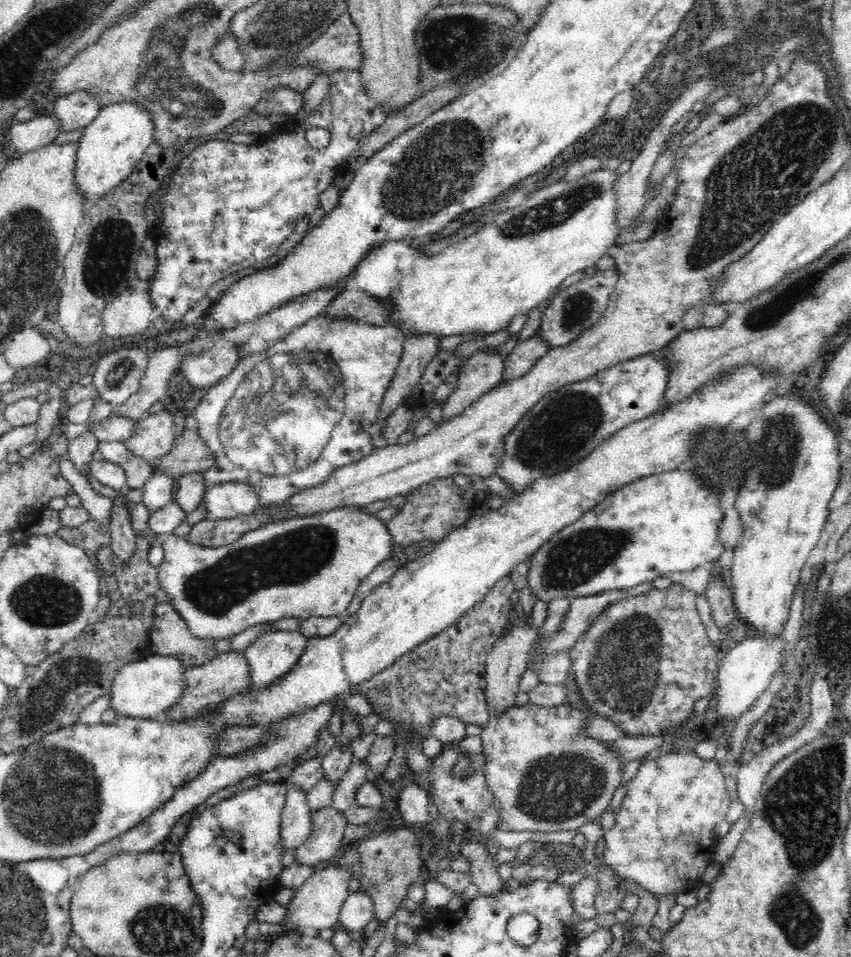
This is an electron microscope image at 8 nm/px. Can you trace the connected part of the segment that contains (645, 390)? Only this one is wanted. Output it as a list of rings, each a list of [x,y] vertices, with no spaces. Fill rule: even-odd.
[[[650,352],[644,353],[642,356],[638,356],[634,359],[623,360],[618,364],[614,364],[610,368],[603,370],[602,372],[597,372],[594,376],[590,376],[586,380],[580,380],[580,382],[575,382],[572,384],[567,384],[550,394],[547,394],[537,402],[528,412],[522,417],[522,420],[516,424],[516,428],[506,436],[504,440],[504,456],[500,460],[500,466],[496,470],[496,475],[502,480],[505,480],[512,487],[512,491],[516,494],[523,492],[532,481],[536,481],[540,478],[545,478],[546,476],[557,476],[570,468],[578,465],[583,459],[586,459],[592,452],[600,447],[600,443],[604,443],[610,436],[616,435],[616,432],[619,432],[625,426],[632,425],[633,423],[644,420],[646,416],[650,416],[652,412],[657,412],[661,408],[663,402],[665,388],[668,384],[668,375],[669,375],[669,362],[659,352]]]

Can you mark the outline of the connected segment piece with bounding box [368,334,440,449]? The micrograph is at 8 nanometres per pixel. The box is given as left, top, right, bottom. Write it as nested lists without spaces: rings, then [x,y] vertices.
[[[410,334],[410,336],[405,336],[401,361],[398,368],[396,368],[395,375],[392,377],[388,390],[385,392],[382,404],[379,408],[377,416],[378,420],[376,424],[372,424],[370,428],[368,428],[368,432],[370,432],[370,435],[372,436],[372,444],[374,444],[373,449],[389,446],[389,441],[383,436],[388,416],[390,416],[396,408],[399,408],[399,406],[402,405],[402,400],[404,400],[406,396],[412,394],[414,386],[420,382],[422,374],[426,372],[426,366],[428,366],[432,358],[436,356],[439,342],[440,338],[433,334]]]

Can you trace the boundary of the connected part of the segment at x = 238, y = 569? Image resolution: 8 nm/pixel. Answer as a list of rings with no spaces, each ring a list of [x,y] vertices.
[[[143,502],[138,504],[130,504],[126,506],[130,522],[136,532],[143,532],[148,537],[151,545],[159,544],[164,549],[164,561],[160,565],[159,574],[159,586],[166,592],[168,598],[170,598],[171,605],[178,611],[178,614],[187,621],[189,631],[200,638],[231,638],[240,634],[246,628],[252,628],[256,624],[266,624],[276,622],[276,620],[282,620],[282,618],[298,618],[301,620],[310,618],[311,616],[340,616],[347,617],[348,604],[352,602],[358,586],[362,584],[362,580],[365,580],[367,576],[374,572],[374,568],[381,562],[391,558],[392,550],[394,550],[394,539],[388,531],[388,525],[384,520],[376,517],[376,514],[372,512],[366,512],[365,508],[353,508],[352,506],[346,506],[346,508],[336,508],[336,510],[330,510],[330,512],[322,512],[322,514],[316,514],[312,516],[303,517],[288,517],[279,521],[272,521],[271,523],[262,525],[257,529],[252,529],[250,532],[244,533],[239,536],[234,542],[230,544],[220,545],[219,547],[212,547],[208,545],[192,544],[182,536],[176,536],[172,534],[158,534],[154,533],[150,527],[148,527],[148,518],[150,512],[146,509]]]

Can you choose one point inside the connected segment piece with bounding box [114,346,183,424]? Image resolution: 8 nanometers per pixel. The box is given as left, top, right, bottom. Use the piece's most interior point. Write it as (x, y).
(162, 363)

